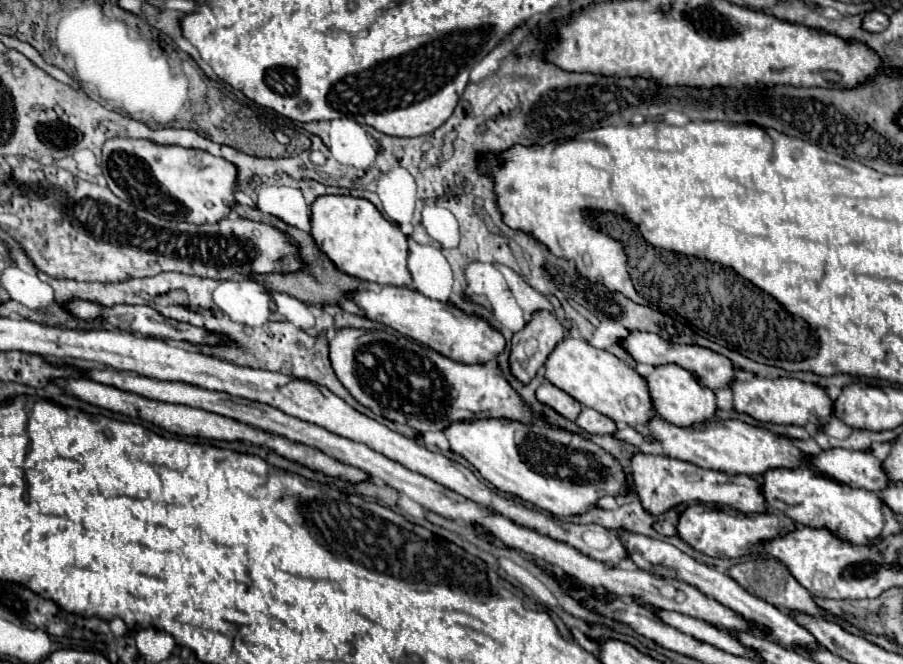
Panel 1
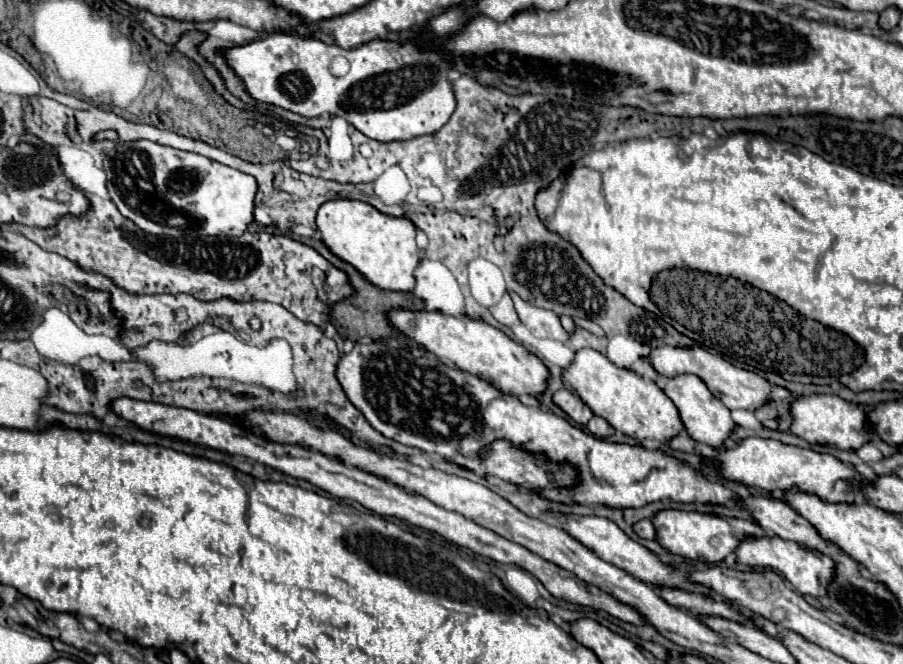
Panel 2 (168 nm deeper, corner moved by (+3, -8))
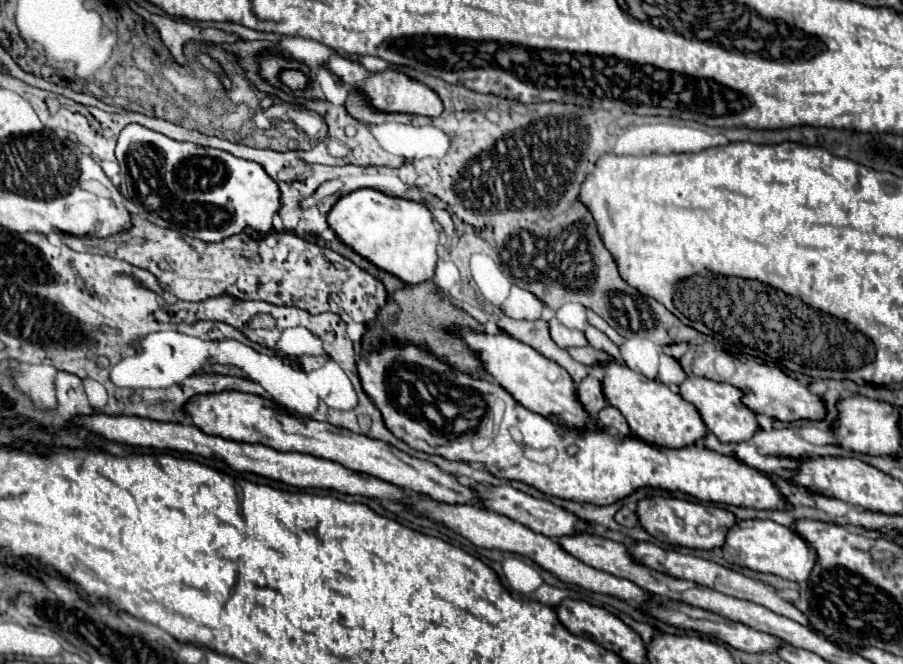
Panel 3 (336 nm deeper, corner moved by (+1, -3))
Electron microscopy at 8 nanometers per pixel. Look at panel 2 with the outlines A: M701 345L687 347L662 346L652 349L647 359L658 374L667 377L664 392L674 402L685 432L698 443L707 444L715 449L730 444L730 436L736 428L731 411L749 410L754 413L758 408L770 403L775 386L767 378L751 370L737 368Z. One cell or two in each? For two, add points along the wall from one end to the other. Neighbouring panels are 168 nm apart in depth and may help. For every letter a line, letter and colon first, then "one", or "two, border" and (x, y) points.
A: two, border (667, 378), (683, 374), (697, 375), (730, 411)

